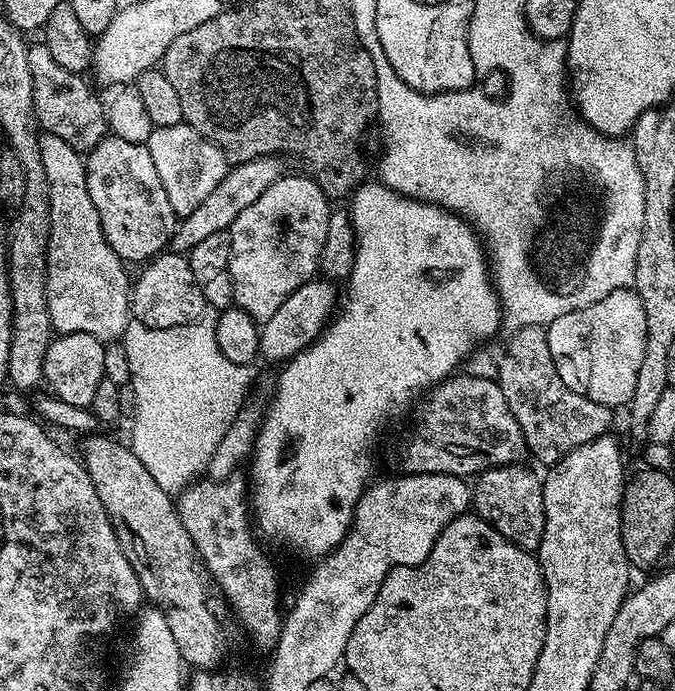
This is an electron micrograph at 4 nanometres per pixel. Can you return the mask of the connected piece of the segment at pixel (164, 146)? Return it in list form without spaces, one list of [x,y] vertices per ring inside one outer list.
[[[183,122],[178,126],[153,128],[146,143],[150,150],[150,158],[154,158],[154,167],[158,170],[158,178],[162,178],[166,198],[170,198],[170,206],[180,218],[194,214],[195,208],[211,194],[214,186],[218,186],[218,182],[222,182],[222,178],[228,173],[230,167],[230,161],[224,157],[224,152],[218,145],[212,144],[205,136],[198,134],[198,130],[194,130],[189,124]]]

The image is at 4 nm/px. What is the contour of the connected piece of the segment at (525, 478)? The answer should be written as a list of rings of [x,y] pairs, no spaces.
[[[507,464],[481,472],[473,483],[472,508],[475,515],[494,526],[519,548],[534,552],[539,549],[545,533],[545,498],[541,477],[524,464]]]

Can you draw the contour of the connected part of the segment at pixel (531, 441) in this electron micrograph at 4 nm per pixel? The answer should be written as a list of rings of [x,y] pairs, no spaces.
[[[526,326],[522,330],[511,333],[507,337],[508,349],[504,357],[500,356],[498,383],[502,394],[506,394],[506,402],[510,402],[510,410],[518,422],[524,435],[524,446],[544,463],[544,466],[557,464],[558,461],[570,454],[570,450],[578,450],[586,442],[594,442],[594,438],[609,435],[612,424],[613,409],[606,404],[599,404],[566,386],[554,366],[554,358],[550,354],[550,342],[547,331],[541,326]]]

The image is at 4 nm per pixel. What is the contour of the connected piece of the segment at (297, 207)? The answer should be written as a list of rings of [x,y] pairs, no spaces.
[[[285,174],[262,194],[262,198],[258,198],[258,202],[246,206],[246,210],[234,218],[228,232],[230,262],[226,276],[232,279],[235,307],[252,316],[253,320],[265,322],[294,290],[317,275],[326,242],[328,204],[329,197],[311,176]]]

